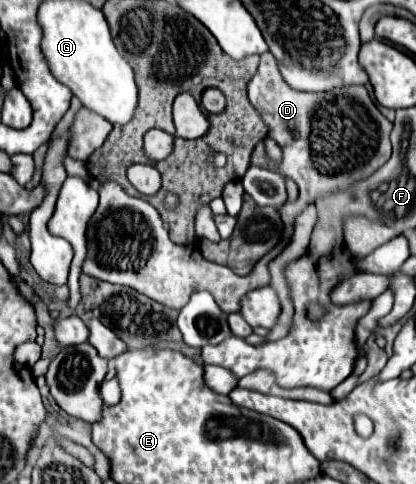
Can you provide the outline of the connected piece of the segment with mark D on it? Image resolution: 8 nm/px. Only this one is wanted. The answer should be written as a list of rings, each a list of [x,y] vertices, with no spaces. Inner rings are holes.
[[[264,52],[260,58],[260,68],[248,82],[248,98],[268,124],[268,136],[282,146],[278,170],[286,172],[286,176],[300,188],[298,200],[294,204],[286,202],[280,208],[282,220],[296,220],[308,204],[316,202],[318,194],[346,190],[354,182],[372,176],[390,158],[392,122],[374,106],[364,86],[340,86],[328,92],[300,92],[284,82],[278,62],[270,52]],[[310,136],[314,136],[314,148]],[[314,150],[320,150],[320,172],[314,164]]]

